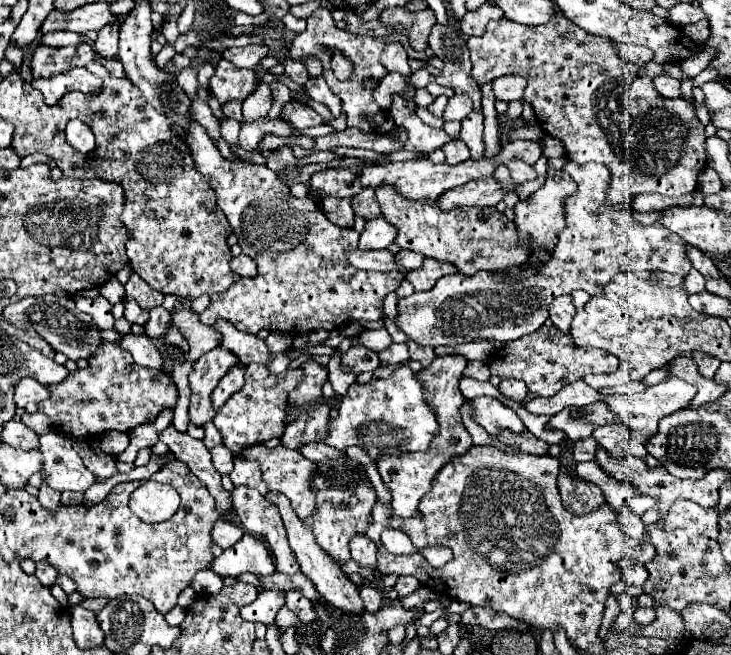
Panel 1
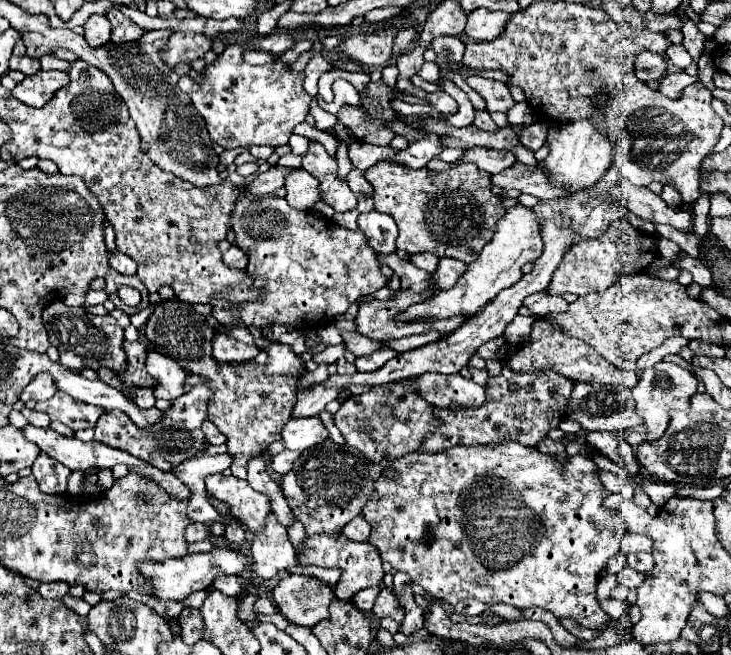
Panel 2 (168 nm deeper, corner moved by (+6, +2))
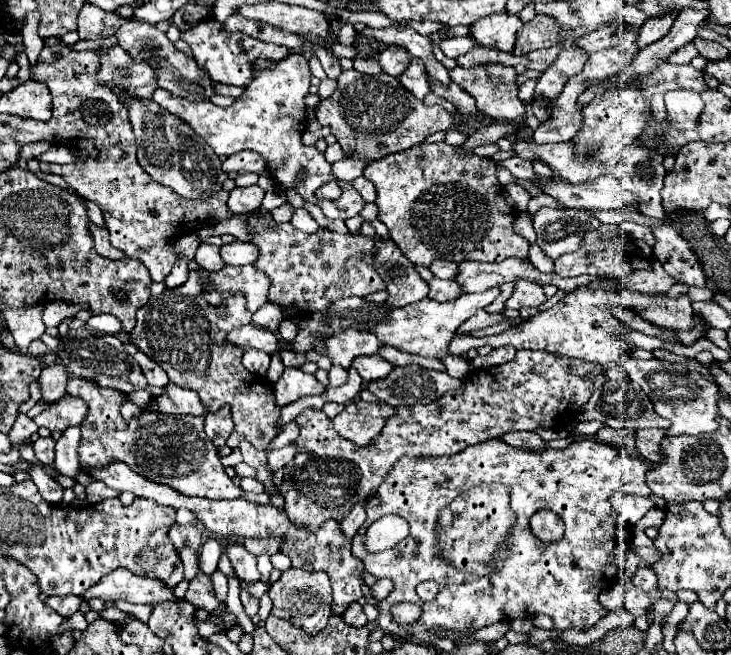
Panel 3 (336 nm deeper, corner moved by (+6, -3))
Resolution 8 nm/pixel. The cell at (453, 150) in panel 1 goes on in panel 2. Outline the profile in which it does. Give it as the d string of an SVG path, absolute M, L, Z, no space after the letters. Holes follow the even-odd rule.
M469 149L469 151L465 151L465 155L459 163L463 163L463 161L471 161L481 171L487 171L487 173L495 175L495 173L511 167L517 159L511 151L481 151L481 149L473 151L473 149Z

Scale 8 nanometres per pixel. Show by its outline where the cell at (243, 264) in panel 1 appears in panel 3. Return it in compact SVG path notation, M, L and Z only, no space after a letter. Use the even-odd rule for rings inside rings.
M235 240L233 244L225 244L221 248L221 258L225 264L229 266L245 266L245 264L253 264L259 256L259 250L249 244L249 242L241 242Z

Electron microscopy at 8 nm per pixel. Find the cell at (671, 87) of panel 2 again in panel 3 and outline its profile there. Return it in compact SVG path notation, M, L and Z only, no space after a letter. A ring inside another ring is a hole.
M673 90L665 94L667 114L675 122L679 130L691 130L697 124L697 116L703 110L703 100L697 92L689 90Z

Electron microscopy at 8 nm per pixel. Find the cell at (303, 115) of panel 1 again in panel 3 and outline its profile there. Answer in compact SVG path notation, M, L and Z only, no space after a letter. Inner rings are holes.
M293 52L285 60L279 60L277 64L273 64L273 68L269 68L269 64L265 64L265 60L257 60L257 64L261 64L261 72L257 72L253 82L245 86L243 94L239 98L235 98L235 102L229 108L221 108L211 102L189 102L187 98L173 96L171 92L165 92L163 88L155 90L153 100L161 108L169 110L171 114L181 116L189 126L193 126L193 130L219 156L231 156L241 150L259 152L267 160L269 172L275 176L277 186L283 190L291 188L297 178L297 172L305 170L307 178L299 186L299 194L303 196L305 202L317 204L327 218L347 220L347 218L357 216L361 212L361 208L365 206L365 202L359 196L359 192L353 188L351 182L339 182L343 188L343 194L339 200L323 202L323 200L315 198L315 190L323 182L335 180L335 176L331 172L331 164L326 161L316 146L301 144L301 134L307 128L307 124L305 124L305 120L307 120L305 98L307 98L309 86L311 86L309 84L311 72L309 72L307 58L299 52Z

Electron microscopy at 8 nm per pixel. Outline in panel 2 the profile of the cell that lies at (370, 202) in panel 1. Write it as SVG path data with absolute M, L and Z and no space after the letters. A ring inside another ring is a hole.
M351 169L351 173L347 175L347 183L349 183L349 187L355 191L355 197L359 199L357 211L359 211L359 213L371 211L371 209L373 209L373 187L371 187L371 183L363 177L363 171Z

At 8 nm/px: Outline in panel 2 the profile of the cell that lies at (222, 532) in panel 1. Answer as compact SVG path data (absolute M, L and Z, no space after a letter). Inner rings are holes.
M191 523L185 529L185 541L187 543L195 543L195 541L203 541L203 539L209 539L207 525L203 525L203 523Z

